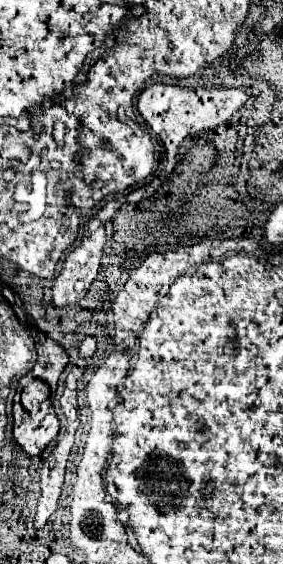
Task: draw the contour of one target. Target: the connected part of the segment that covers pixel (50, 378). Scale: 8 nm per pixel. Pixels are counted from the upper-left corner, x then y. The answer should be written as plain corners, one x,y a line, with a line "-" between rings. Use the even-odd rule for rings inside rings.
42,333
36,335
38,359
32,369
32,375
46,379
51,392
54,393
59,377
64,371
66,363
69,362
69,357
66,355
64,347
60,347
58,343
50,341
50,339
48,335
42,335

